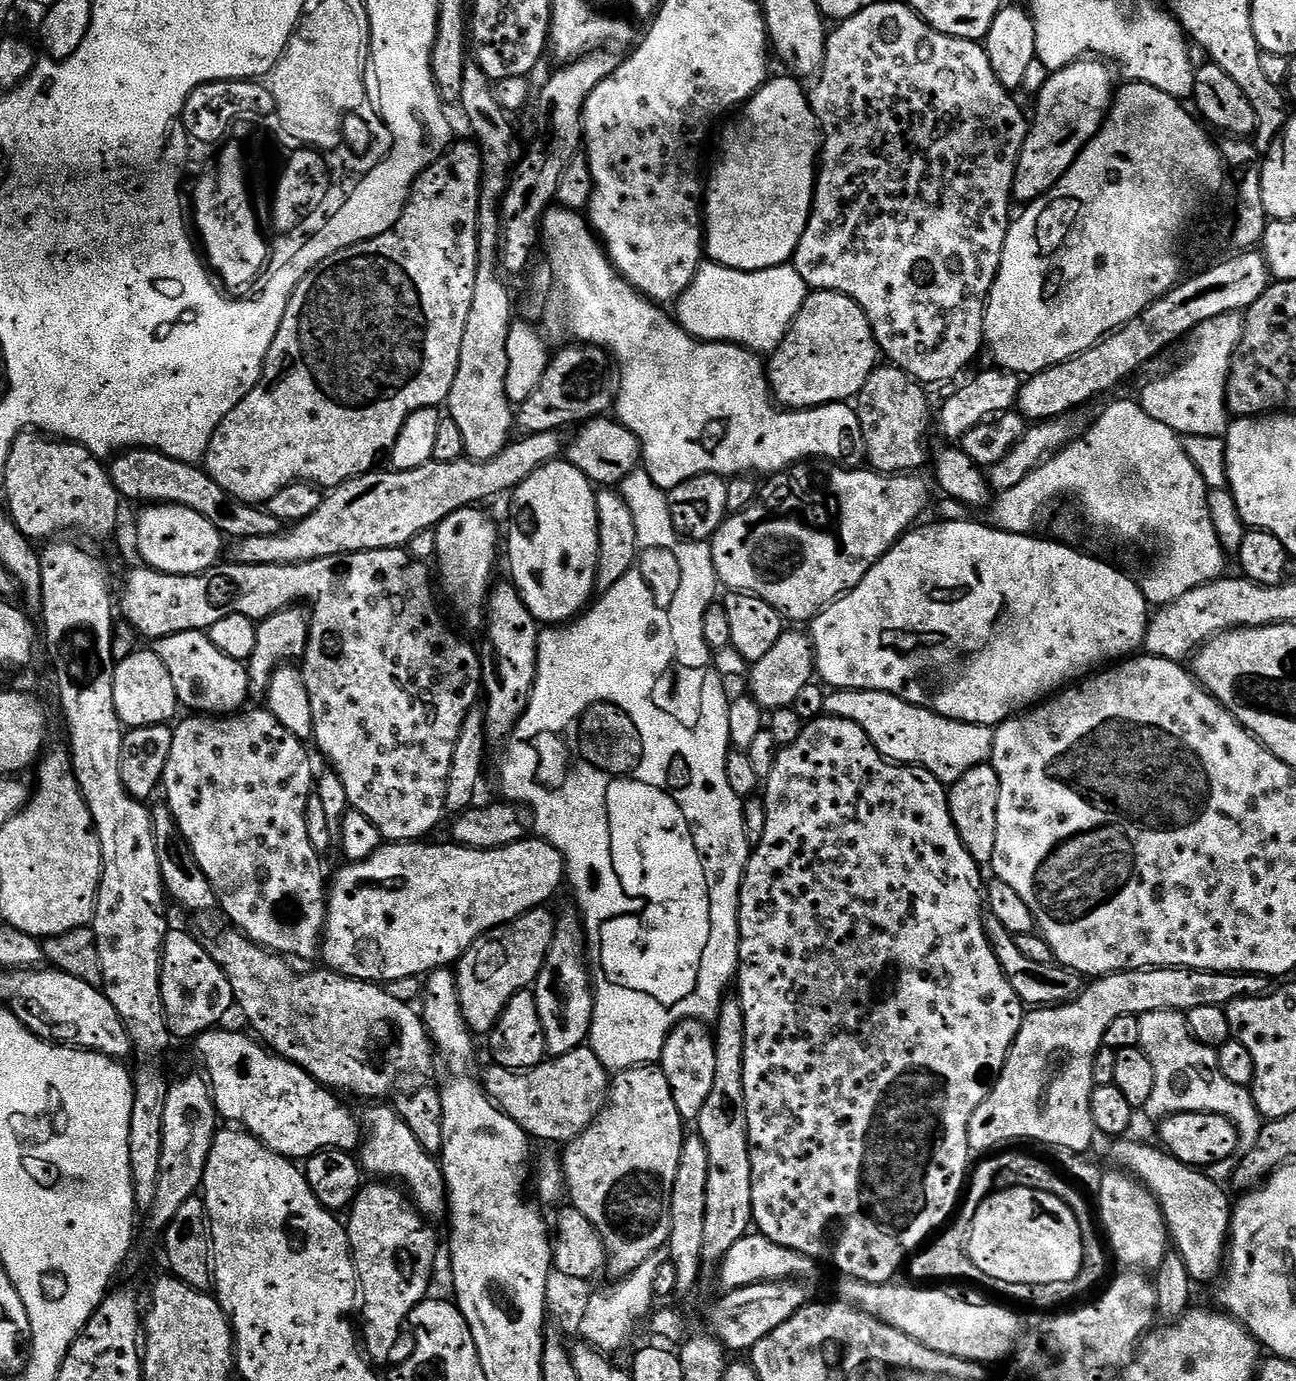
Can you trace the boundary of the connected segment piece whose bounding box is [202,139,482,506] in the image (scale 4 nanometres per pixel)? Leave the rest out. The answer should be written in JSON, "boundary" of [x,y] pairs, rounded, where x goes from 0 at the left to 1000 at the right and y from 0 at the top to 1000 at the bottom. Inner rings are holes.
{"boundary":[[[361,101],[356,102],[356,104],[350,104],[343,112],[337,114],[321,130],[318,133],[316,146],[303,165],[300,165],[298,169],[292,169],[292,172],[285,172],[282,175],[276,175],[267,181],[255,184],[255,187],[248,188],[245,193],[242,193],[242,196],[239,196],[227,210],[221,222],[218,236],[215,236],[215,242],[204,260],[204,267],[200,277],[196,280],[196,282],[193,282],[193,285],[190,285],[187,291],[184,291],[184,294],[181,294],[181,297],[177,297],[177,300],[174,300],[174,303],[171,303],[157,327],[157,341],[182,362],[201,366],[211,361],[215,355],[229,349],[242,350],[250,355],[260,353],[262,350],[272,348],[274,345],[279,345],[281,342],[286,342],[291,338],[290,332],[296,327],[297,329],[302,325],[307,317],[307,311],[310,311],[313,303],[316,303],[319,297],[339,296],[345,290],[350,280],[350,274],[353,271],[353,259],[356,256],[356,242],[360,242],[363,219],[366,219],[366,204],[370,180],[367,172],[367,161],[370,151],[372,114],[370,104]]]}

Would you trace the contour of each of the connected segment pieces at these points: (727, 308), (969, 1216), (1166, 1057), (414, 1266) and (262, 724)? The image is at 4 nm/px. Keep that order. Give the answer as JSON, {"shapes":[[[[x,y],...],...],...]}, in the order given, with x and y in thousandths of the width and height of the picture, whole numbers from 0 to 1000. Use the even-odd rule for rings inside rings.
{"shapes":[[[[543,190],[531,209],[521,218],[520,229],[525,237],[539,246],[573,249],[584,256],[595,256],[604,248],[624,211],[620,202],[608,191],[573,197]]],[[[765,836],[762,839],[757,839],[759,841],[754,846],[752,844],[749,846],[748,851],[745,854],[745,862],[743,864],[742,871],[740,873],[736,883],[715,903],[708,906],[703,910],[704,924],[707,926],[704,928],[725,928],[722,927],[751,927],[753,930],[760,929],[761,925],[758,923],[758,920],[755,920],[755,917],[752,917],[752,914],[747,910],[747,894],[748,894],[748,888],[752,885],[752,879],[755,876],[755,873],[762,866],[765,866],[769,860],[769,851],[770,850],[770,847],[773,847],[775,841],[774,836],[769,836],[772,836]]],[[[903,731],[884,733],[880,736],[880,742],[880,759],[884,766],[887,766],[892,781],[887,798],[884,798],[881,804],[882,807],[886,807],[890,812],[894,812],[910,805],[943,807],[953,815],[956,828],[965,830],[975,818],[977,812],[968,801],[965,790],[961,786],[949,783],[949,781],[940,776],[939,760],[932,759],[917,748],[916,735]]],[[[299,856],[284,857],[282,857],[275,865],[275,869],[268,878],[269,883],[267,881],[267,888],[269,899],[272,903],[272,912],[275,915],[276,933],[279,936],[279,947],[281,944],[282,949],[284,949],[284,959],[287,961],[279,965],[279,973],[283,981],[293,988],[302,983],[302,978],[309,970],[308,962],[313,961],[315,953],[322,944],[331,938],[330,929],[333,927],[333,917],[336,915],[336,892],[333,889],[334,887],[329,885],[328,881],[321,877],[317,868],[308,860]]],[[[206,514],[201,516],[186,515],[180,518],[158,518],[148,517],[146,521],[140,521],[133,527],[133,537],[131,537],[131,549],[128,549],[128,558],[125,566],[125,576],[130,579],[130,585],[133,587],[133,594],[139,602],[139,608],[147,613],[156,633],[162,639],[162,642],[167,648],[167,654],[169,660],[174,660],[179,665],[178,671],[193,678],[197,684],[202,686],[212,689],[220,694],[229,692],[231,695],[245,694],[248,686],[248,676],[250,674],[250,665],[253,661],[253,652],[252,651],[252,634],[250,637],[250,629],[247,626],[248,618],[239,613],[239,606],[236,604],[236,581],[242,573],[242,558],[241,559],[241,550],[238,548],[235,537],[231,536],[211,517]]]]}

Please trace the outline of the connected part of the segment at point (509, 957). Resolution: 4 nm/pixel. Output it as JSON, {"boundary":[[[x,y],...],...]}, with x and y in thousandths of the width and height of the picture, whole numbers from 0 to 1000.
{"boundary":[[[422,657],[414,657],[393,669],[372,676],[351,699],[353,726],[356,737],[361,741],[364,748],[379,748],[387,731],[390,731],[394,723],[413,713],[429,670],[429,663],[423,660]]]}

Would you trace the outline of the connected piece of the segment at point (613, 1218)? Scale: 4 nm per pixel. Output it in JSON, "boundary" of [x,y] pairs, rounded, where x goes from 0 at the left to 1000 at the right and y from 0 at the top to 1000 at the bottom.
{"boundary":[[[485,773],[471,780],[469,797],[462,810],[434,832],[438,868],[461,891],[466,900],[468,923],[483,925],[502,908],[515,902],[517,867],[523,839],[526,839],[528,816],[529,812],[520,799],[511,773]]]}

